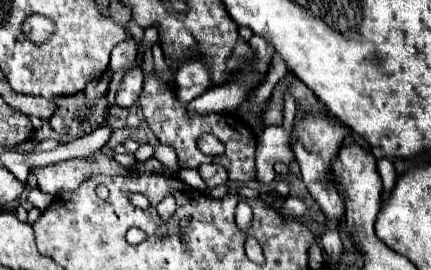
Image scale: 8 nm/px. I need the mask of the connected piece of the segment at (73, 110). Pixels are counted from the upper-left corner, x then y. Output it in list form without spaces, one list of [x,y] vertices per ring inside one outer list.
[[[105,71],[101,77],[97,77],[97,81],[85,87],[85,93],[75,93],[71,99],[55,97],[57,109],[49,119],[49,127],[71,141],[107,125],[109,81],[111,73]]]

